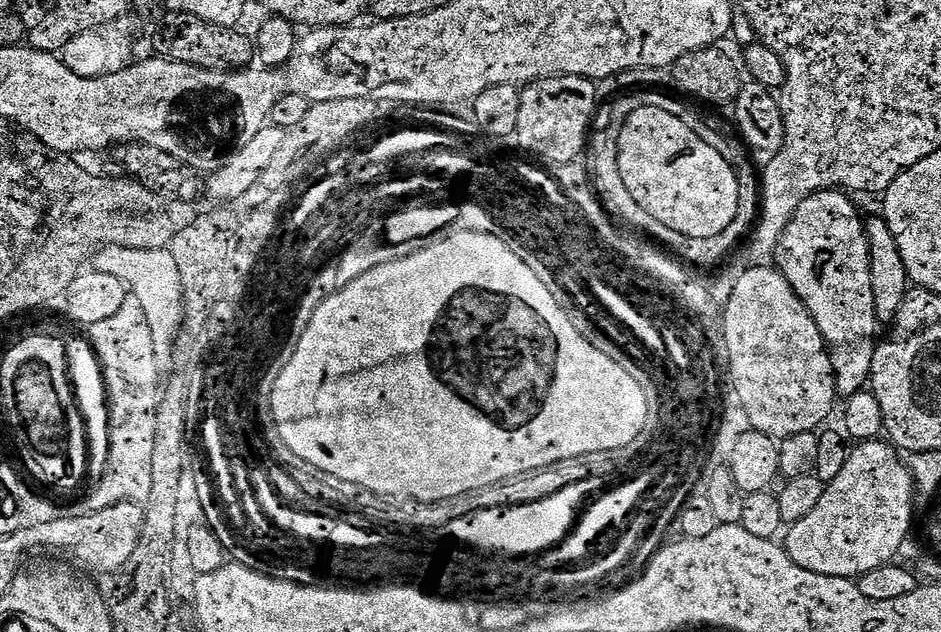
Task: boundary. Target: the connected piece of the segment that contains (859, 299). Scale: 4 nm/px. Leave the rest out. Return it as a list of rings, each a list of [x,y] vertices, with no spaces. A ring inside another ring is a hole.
[[[840,190],[814,192],[798,206],[792,221],[776,242],[774,264],[798,294],[801,302],[810,310],[814,322],[824,339],[824,346],[832,360],[832,373],[836,376],[836,395],[847,398],[865,391],[871,374],[871,363],[878,341],[878,321],[874,310],[874,290],[870,286],[870,258],[868,237],[864,234],[865,221],[860,220],[856,208]]]

